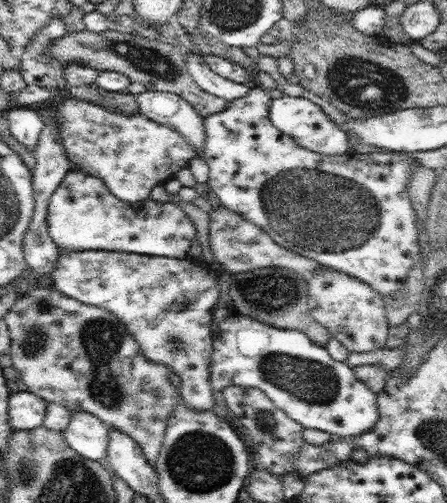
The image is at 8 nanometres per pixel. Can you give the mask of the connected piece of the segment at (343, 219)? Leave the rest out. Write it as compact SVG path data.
M253 85L250 93L246 97L231 100L229 101L228 107L222 110L222 112L204 117L203 125L205 126L204 131L206 131L206 138L204 138L203 158L209 166L209 180L207 184L210 190L218 196L221 206L246 217L249 222L260 226L260 229L268 233L276 244L283 246L286 250L316 260L318 264L324 264L327 268L336 269L362 282L366 282L366 284L372 286L372 288L376 290L378 294L382 294L382 296L390 296L390 294L398 292L398 290L402 288L402 284L406 284L406 278L408 278L408 274L410 270L412 270L414 262L418 260L421 254L419 249L420 242L418 242L420 234L417 228L417 214L408 196L410 176L412 176L414 166L419 166L419 163L412 158L412 156L408 156L408 153L388 149L368 153L359 153L349 150L344 154L325 155L302 148L302 146L298 146L298 144L294 142L291 136L283 134L281 130L278 130L276 126L270 122L270 118L268 118L270 103L272 103L272 98L270 94L268 94L268 91L258 85Z

